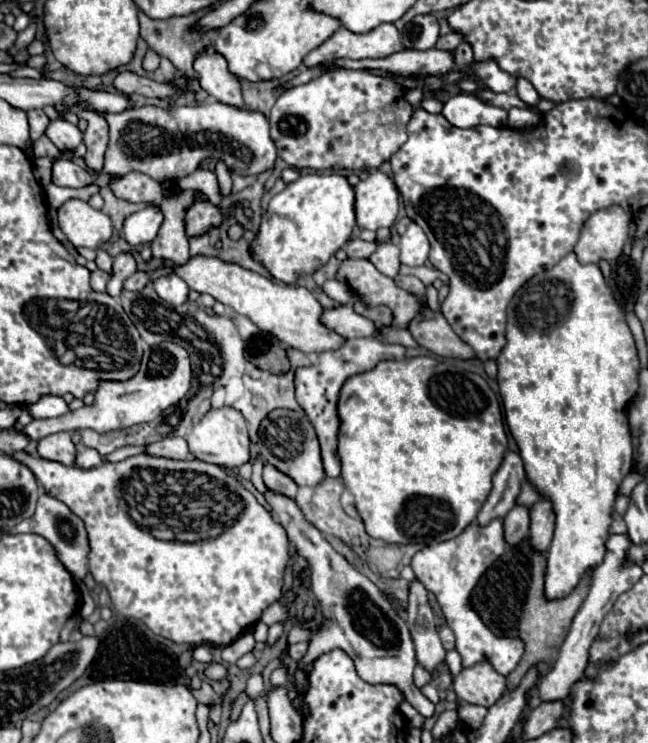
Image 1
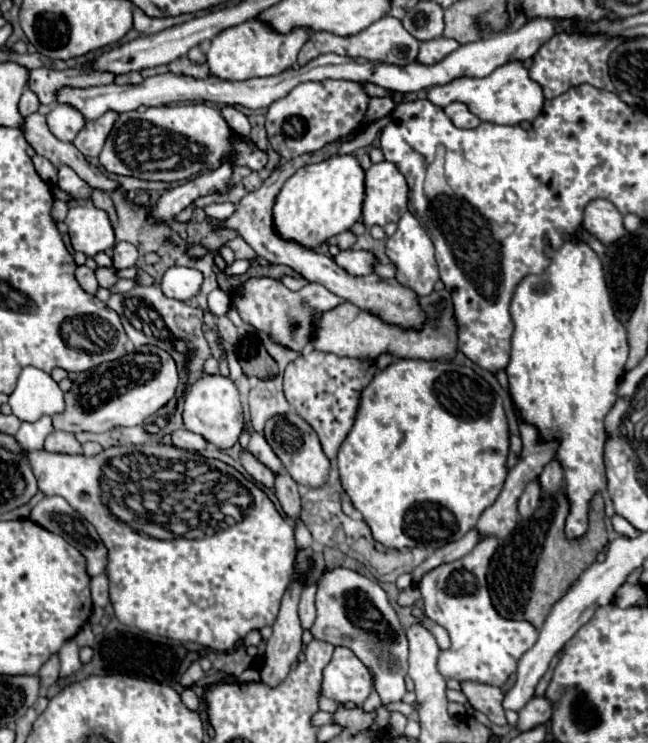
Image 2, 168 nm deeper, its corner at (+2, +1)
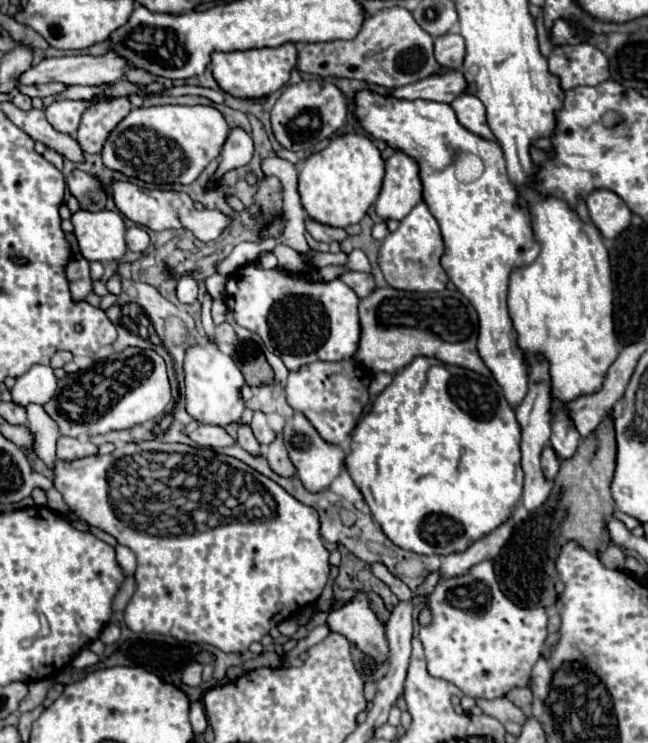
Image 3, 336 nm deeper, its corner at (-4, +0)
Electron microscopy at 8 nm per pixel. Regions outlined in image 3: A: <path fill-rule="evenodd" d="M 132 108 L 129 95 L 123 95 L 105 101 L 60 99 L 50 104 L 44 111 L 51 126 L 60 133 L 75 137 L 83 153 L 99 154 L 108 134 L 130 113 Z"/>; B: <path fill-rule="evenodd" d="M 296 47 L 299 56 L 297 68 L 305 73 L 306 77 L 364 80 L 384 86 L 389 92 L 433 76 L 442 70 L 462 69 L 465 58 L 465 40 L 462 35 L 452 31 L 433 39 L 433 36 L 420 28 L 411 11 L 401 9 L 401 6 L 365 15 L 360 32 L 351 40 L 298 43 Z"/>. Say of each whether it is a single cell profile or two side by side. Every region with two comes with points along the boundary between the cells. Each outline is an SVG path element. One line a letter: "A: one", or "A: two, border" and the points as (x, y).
A: two, border (93, 100), (81, 113), (75, 136)
B: two, border (434, 39), (434, 57), (442, 69)

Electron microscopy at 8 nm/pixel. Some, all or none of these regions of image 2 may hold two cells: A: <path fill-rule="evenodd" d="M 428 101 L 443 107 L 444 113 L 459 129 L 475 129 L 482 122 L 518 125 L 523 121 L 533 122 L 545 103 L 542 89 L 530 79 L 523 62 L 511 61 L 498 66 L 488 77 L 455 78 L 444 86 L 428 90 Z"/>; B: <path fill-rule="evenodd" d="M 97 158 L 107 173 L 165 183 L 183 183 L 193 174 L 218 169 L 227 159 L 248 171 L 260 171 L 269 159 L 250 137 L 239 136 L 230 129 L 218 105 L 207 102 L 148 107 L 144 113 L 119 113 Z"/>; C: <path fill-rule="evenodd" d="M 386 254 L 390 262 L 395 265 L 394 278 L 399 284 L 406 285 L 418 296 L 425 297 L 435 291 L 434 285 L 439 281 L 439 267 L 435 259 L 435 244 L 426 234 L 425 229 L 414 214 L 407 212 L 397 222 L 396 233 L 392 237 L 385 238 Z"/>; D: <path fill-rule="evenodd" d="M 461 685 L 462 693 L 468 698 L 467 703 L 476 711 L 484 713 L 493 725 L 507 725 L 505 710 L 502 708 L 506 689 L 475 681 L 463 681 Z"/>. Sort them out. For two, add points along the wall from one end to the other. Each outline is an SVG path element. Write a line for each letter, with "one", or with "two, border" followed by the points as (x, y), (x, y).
A: two, border (443, 108), (450, 102), (459, 101), (482, 121)
B: one
C: one
D: one

